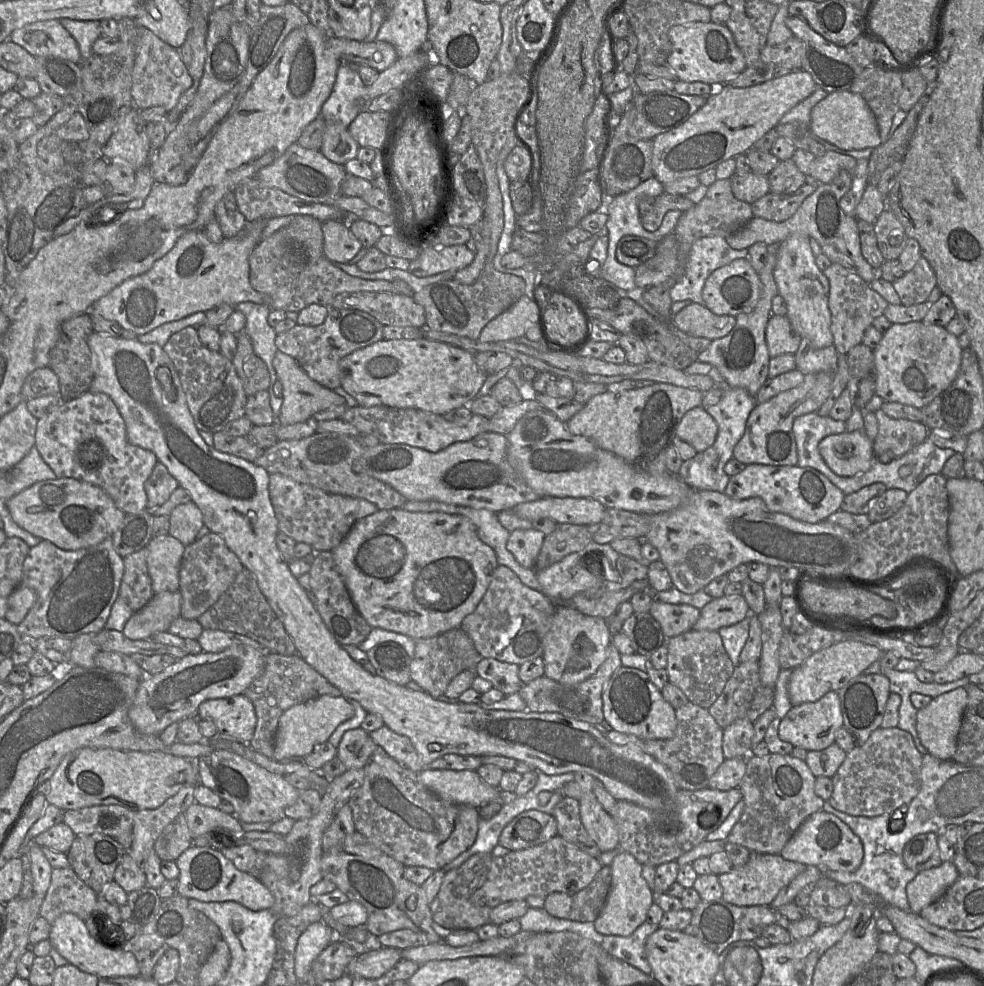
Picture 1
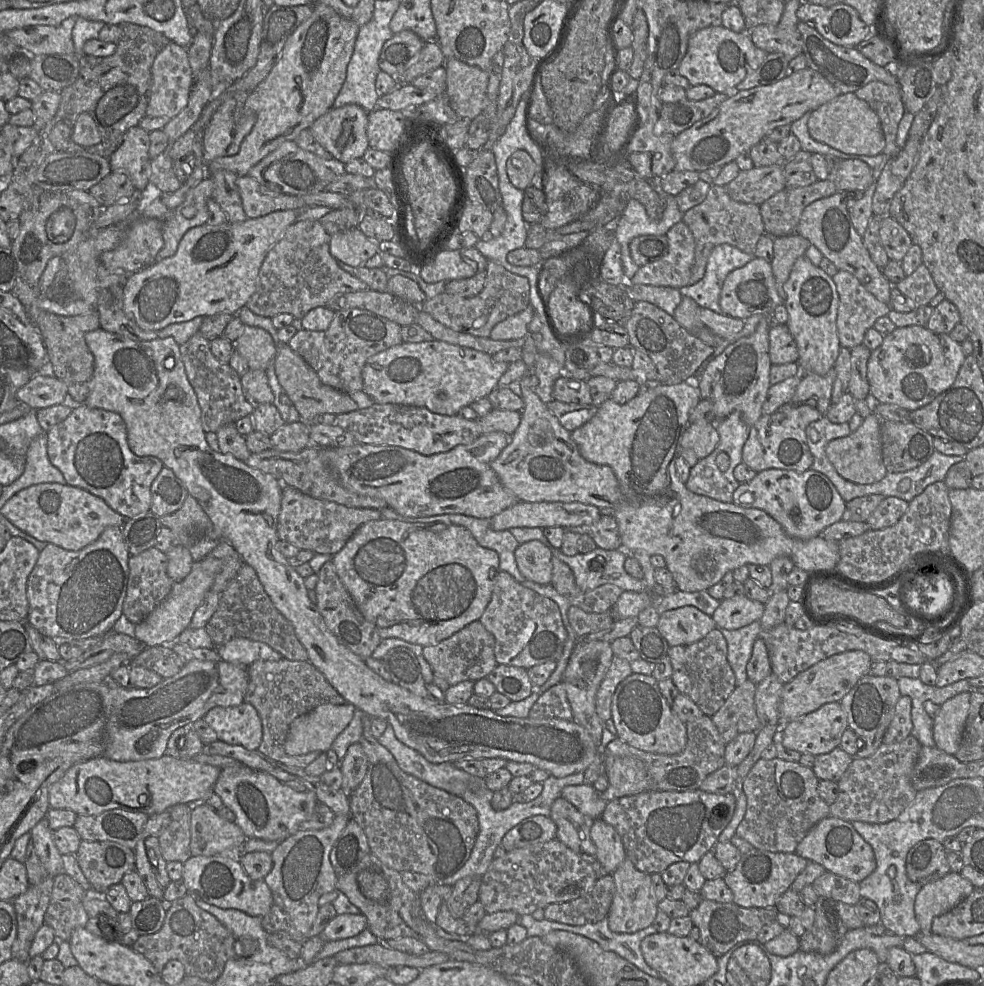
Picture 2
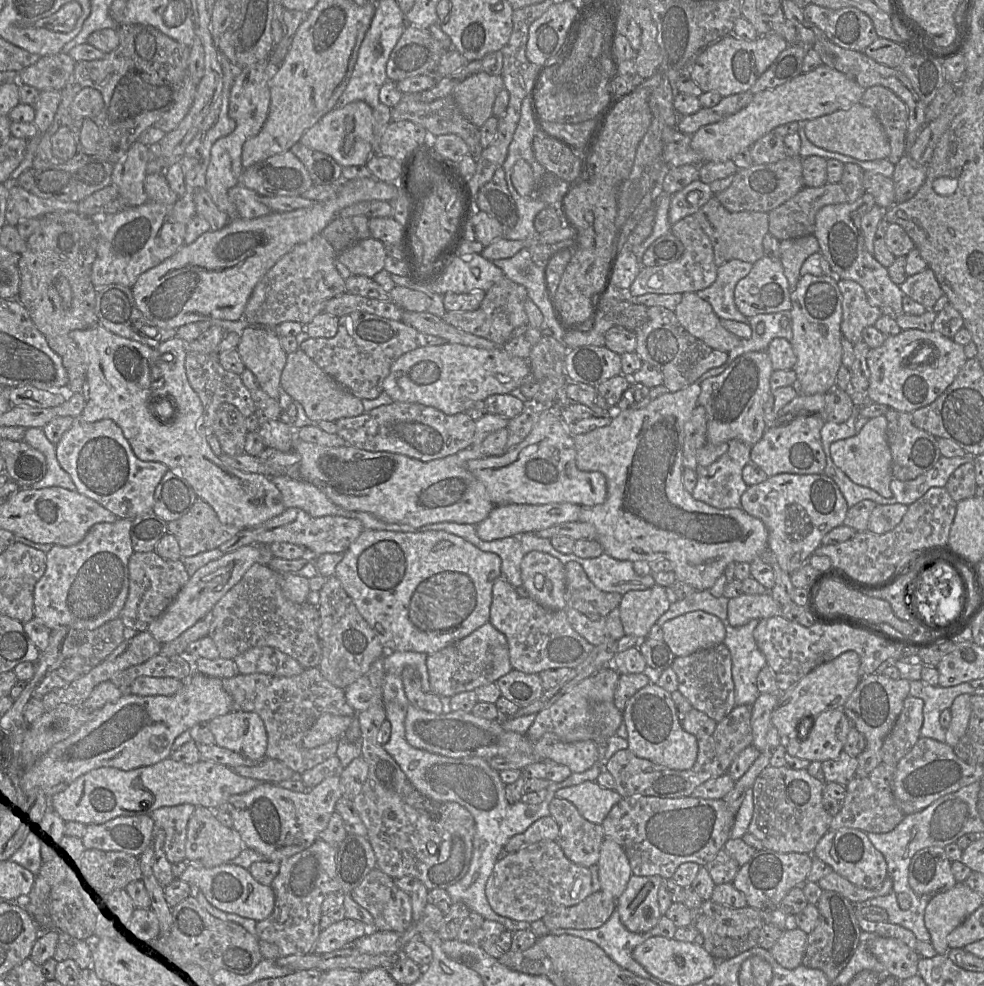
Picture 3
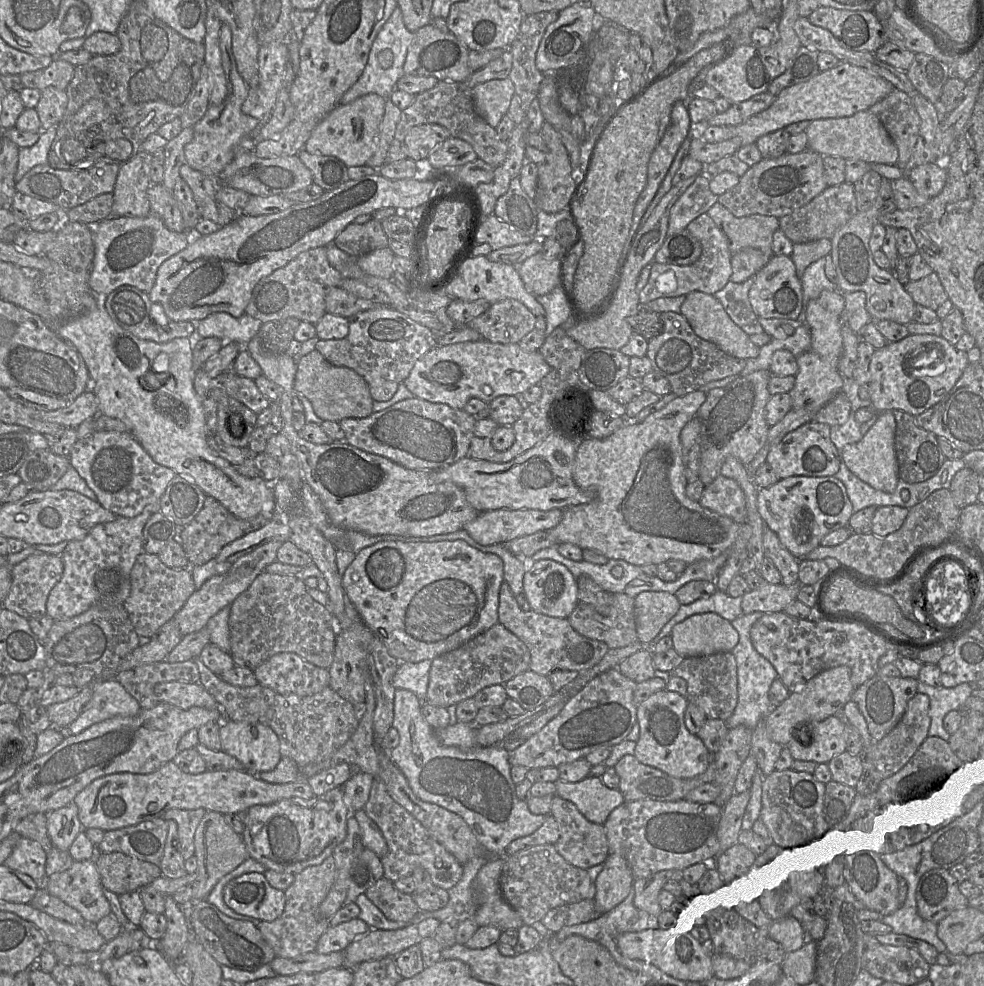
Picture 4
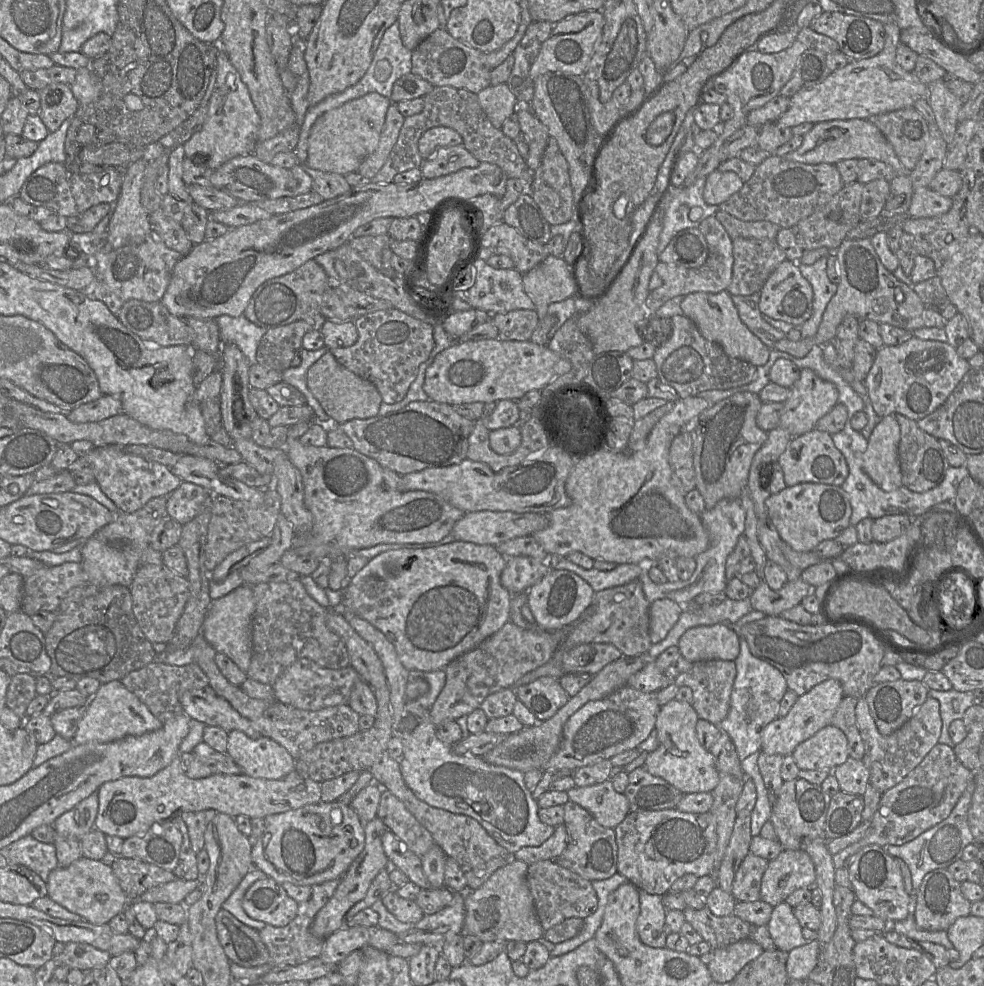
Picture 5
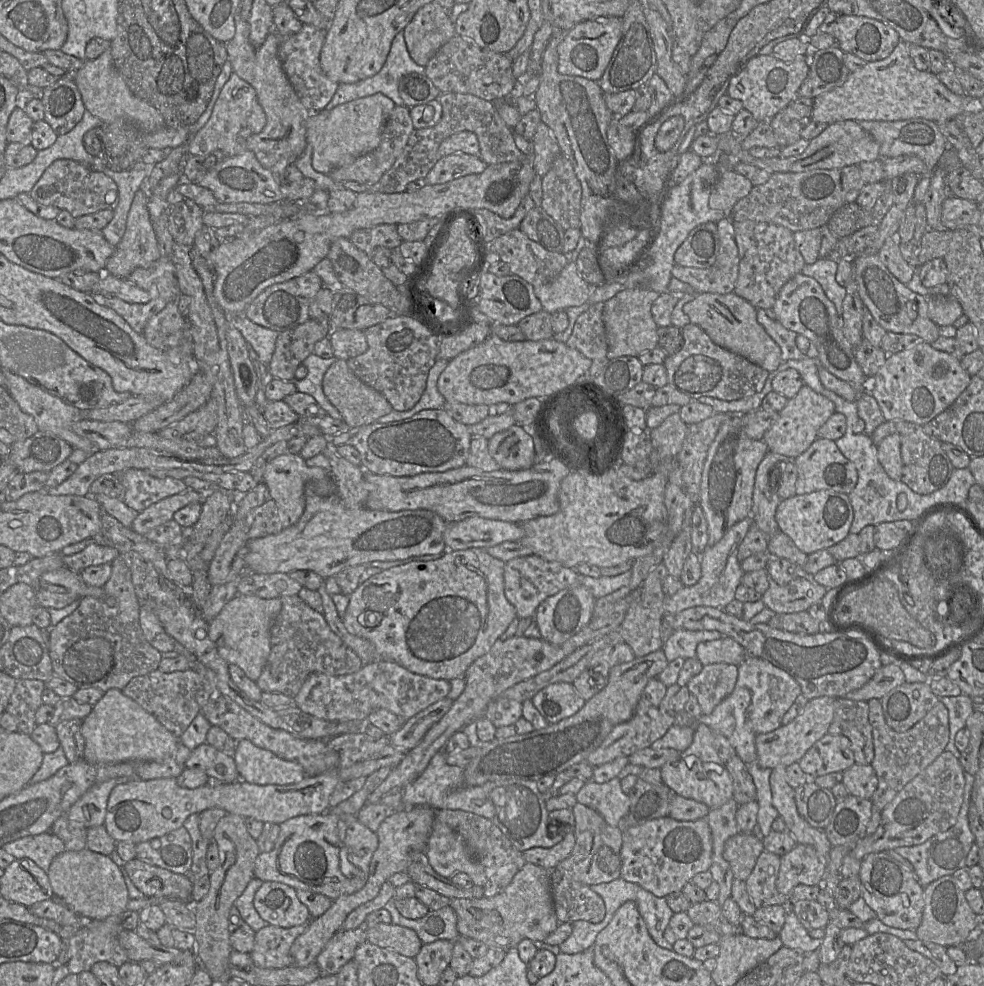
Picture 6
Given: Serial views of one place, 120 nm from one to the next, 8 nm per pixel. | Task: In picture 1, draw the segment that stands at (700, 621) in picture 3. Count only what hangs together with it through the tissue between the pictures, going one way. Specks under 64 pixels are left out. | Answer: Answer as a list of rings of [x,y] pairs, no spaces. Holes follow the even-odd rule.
[[[654,598],[649,613],[660,624],[666,638],[691,630],[700,616],[700,610],[688,604],[664,603]]]

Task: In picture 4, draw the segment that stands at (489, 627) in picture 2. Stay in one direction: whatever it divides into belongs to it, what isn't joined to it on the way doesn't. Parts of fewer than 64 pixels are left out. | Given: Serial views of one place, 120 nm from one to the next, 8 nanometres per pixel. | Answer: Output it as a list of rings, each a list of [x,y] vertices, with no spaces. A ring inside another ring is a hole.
[[[504,581],[500,587],[498,623],[522,640],[528,647],[531,655],[529,670],[547,676],[555,670],[572,670],[581,672],[587,670],[605,656],[610,649],[602,641],[593,640],[579,634],[570,624],[568,618],[552,617],[529,609],[522,610]]]

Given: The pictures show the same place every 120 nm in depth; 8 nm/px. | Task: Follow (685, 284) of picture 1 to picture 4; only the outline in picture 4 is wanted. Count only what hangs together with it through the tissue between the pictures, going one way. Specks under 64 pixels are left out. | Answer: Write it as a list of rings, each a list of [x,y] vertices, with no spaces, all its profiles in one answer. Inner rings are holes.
[[[754,277],[742,283],[730,280],[724,288],[713,294],[721,302],[731,320],[748,335],[764,332],[749,301],[748,293],[753,283]]]

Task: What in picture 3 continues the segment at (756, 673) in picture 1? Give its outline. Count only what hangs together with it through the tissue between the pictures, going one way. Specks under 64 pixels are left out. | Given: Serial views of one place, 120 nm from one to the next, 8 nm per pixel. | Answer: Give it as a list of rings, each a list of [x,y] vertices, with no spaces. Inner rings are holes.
[[[735,706],[721,721],[717,722],[713,738],[717,758],[725,773],[737,755],[752,745],[752,706]]]

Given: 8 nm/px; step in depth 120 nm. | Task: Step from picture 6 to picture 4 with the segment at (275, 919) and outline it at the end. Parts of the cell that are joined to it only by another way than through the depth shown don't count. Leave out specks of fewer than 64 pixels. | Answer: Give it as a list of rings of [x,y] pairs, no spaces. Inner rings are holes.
[[[243,874],[230,881],[224,888],[225,903],[235,912],[261,921],[273,921],[285,908],[284,891],[269,884],[264,874]]]

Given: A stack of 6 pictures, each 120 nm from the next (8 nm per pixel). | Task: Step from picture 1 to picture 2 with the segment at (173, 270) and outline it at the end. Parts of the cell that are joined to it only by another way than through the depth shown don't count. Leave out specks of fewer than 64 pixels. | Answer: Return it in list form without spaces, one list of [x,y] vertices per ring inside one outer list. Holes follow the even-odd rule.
[[[298,210],[276,211],[265,216],[246,219],[242,223],[219,226],[203,225],[188,230],[174,256],[155,262],[128,277],[123,285],[124,311],[144,331],[160,331],[171,324],[183,323],[196,317],[220,313],[237,315],[247,305],[257,288],[261,265],[274,245],[282,239],[287,228],[297,222]]]

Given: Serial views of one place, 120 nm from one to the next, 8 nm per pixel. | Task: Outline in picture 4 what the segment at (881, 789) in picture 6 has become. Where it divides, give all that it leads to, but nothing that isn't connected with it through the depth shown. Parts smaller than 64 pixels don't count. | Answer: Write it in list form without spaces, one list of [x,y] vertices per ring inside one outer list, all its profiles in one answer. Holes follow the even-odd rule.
[[[917,692],[917,694],[909,700],[907,708],[898,724],[880,741],[875,741],[871,737],[864,716],[860,712],[857,704],[852,700],[844,705],[842,713],[860,734],[864,756],[874,764],[881,778],[885,779],[901,770],[928,737],[930,727],[928,709],[929,697]]]

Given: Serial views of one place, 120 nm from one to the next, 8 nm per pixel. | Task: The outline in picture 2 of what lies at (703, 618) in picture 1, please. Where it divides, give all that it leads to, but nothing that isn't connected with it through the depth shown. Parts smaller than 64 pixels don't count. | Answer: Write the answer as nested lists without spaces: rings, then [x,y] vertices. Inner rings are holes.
[[[745,594],[724,598],[711,616],[716,628],[735,630],[759,621],[765,604],[749,599]]]

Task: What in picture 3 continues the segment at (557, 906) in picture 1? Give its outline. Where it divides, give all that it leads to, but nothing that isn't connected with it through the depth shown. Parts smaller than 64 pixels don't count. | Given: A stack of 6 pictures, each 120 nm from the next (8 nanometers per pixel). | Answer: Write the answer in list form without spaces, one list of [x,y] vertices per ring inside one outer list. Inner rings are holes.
[[[599,889],[577,905],[559,907],[549,912],[542,920],[549,930],[595,929],[602,926],[615,909],[616,899]]]

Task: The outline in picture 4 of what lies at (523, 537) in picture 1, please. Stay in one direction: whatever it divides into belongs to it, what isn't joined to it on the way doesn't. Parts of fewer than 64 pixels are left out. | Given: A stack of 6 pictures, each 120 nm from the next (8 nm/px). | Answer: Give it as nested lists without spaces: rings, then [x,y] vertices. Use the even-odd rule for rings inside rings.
[[[554,560],[528,563],[523,585],[530,609],[541,614],[568,618],[579,603],[576,578]]]

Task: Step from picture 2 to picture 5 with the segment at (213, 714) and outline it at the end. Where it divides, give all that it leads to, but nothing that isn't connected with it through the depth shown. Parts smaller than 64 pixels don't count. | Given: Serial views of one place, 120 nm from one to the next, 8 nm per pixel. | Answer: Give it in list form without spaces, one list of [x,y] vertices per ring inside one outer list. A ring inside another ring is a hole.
[[[230,731],[227,753],[253,778],[280,780],[296,770],[296,759],[285,747],[263,735],[252,739],[242,731]]]

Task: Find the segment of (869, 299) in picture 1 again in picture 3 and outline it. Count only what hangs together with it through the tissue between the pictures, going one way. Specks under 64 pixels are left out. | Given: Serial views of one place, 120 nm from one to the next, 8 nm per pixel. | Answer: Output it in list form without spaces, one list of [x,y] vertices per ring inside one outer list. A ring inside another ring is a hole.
[[[840,279],[837,285],[842,294],[841,333],[856,344],[862,340],[864,328],[873,326],[884,311],[868,303],[863,287],[857,282]]]

